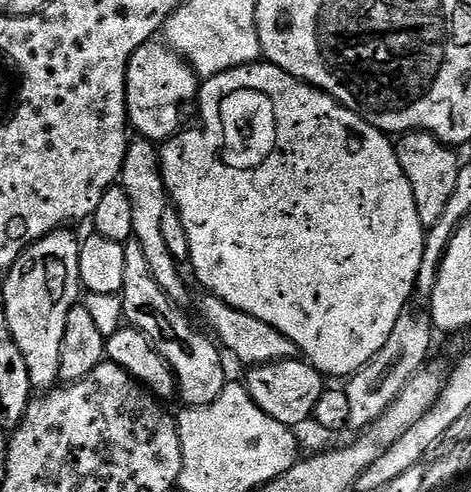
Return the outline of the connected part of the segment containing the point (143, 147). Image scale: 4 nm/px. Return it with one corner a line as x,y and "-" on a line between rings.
136,137
128,145
127,155
123,161
121,189
126,192
129,200
132,237
134,241
141,244
151,275
177,306
187,307
191,294
179,272
180,265
169,252
169,248
165,245
165,238
161,235
161,215
165,213
165,208
169,204
169,195
167,186
163,182
163,163
156,143
148,142
146,138

